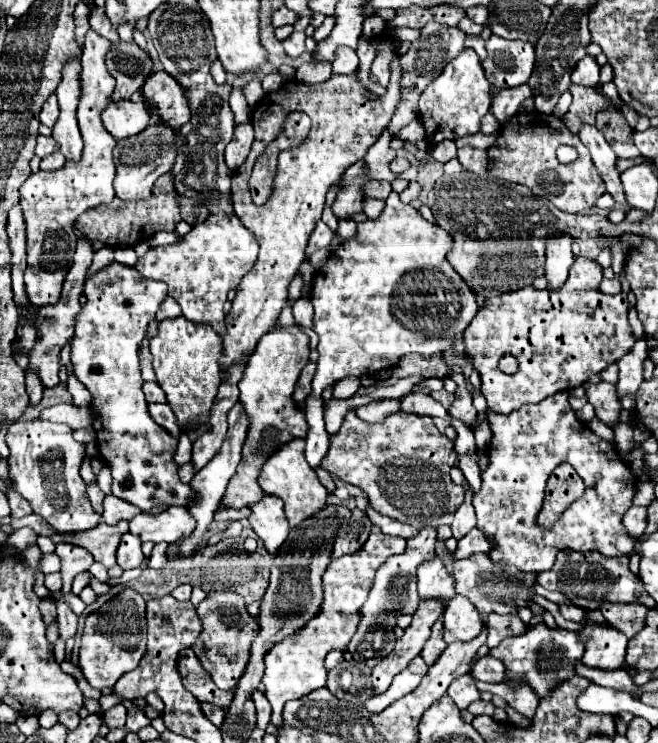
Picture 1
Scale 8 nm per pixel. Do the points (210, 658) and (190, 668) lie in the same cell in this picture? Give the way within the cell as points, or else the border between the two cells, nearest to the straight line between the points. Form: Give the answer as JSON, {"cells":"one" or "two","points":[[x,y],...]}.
{"cells":"two","points":[[192,648],[199,657],[203,668],[207,670],[208,675],[211,675],[217,688],[226,691],[234,689]]}

